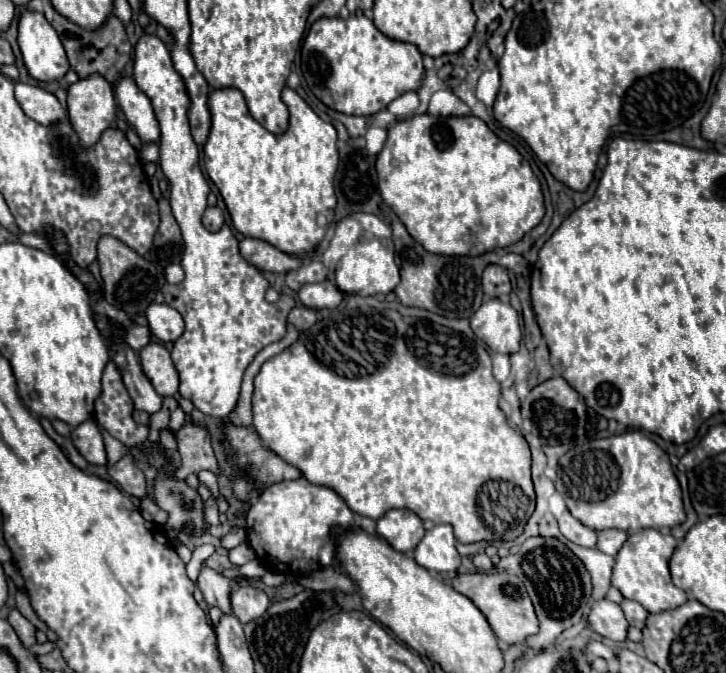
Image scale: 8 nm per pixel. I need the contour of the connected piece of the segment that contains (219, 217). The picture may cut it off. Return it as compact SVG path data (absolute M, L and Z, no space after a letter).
M215 206L215 208L207 208L203 214L203 226L209 232L217 232L223 226L223 212Z

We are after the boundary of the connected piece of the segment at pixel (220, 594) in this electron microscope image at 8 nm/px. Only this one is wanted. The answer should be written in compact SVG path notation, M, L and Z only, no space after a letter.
M203 566L199 572L199 588L209 606L219 606L223 612L231 612L231 590L239 588L237 578L225 578L209 566Z

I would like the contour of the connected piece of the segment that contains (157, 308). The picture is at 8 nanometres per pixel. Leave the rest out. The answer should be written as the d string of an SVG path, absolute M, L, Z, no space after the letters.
M151 304L147 308L147 320L151 334L161 342L175 342L185 332L183 316L167 304Z

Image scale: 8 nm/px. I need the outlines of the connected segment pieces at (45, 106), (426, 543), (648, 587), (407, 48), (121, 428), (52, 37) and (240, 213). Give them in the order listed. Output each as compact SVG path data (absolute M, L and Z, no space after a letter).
M17 82L15 84L15 98L21 104L23 112L39 124L53 124L53 122L67 118L59 100L51 92L39 88L39 86Z
M439 524L427 530L415 548L415 562L429 572L455 572L461 564L461 558L455 550L455 536L451 526Z
M641 530L637 534L631 534L629 540L621 546L621 550L615 556L615 570L611 584L627 598L639 602L649 614L659 614L665 610L679 608L681 604L687 602L687 594L679 590L671 582L669 574L669 558L673 556L677 548L677 540L669 534L661 534L657 530Z
M349 16L347 20L343 20L343 18L319 18L319 20L311 26L311 30L309 30L309 34L307 34L305 42L303 42L303 48L301 48L301 70L303 70L303 76L305 76L307 86L311 88L311 92L313 92L325 106L329 106L329 108L333 108L333 110L337 110L337 112L343 112L343 114L351 114L351 116L371 116L371 114L377 114L377 112L385 110L385 108L387 108L395 98L399 98L401 94L411 92L411 90L417 90L417 88L421 86L423 72L425 72L423 62L421 62L421 52L419 52L413 44L405 44L405 42L397 42L397 40L387 38L385 34L381 34L381 32L375 28L375 24L373 24L367 16Z
M109 362L103 372L103 392L95 402L95 422L127 446L139 446L145 442L149 428L137 424L131 418L131 410L133 400L123 384L123 374Z
M21 10L19 48L31 78L39 82L59 82L65 78L69 70L65 48L43 14Z
M235 88L215 90L209 96L209 110L213 116L213 126L209 140L203 148L205 170L231 214L233 226L243 236L259 238L275 246L277 250L305 260L325 238L325 228L319 226L317 218L327 216L335 210L337 198L333 192L333 178L337 172L339 152L337 152L337 130L333 124L321 120L311 106L291 88L285 88L281 99L289 111L289 128L285 134L269 134L257 120L251 118L245 98Z

